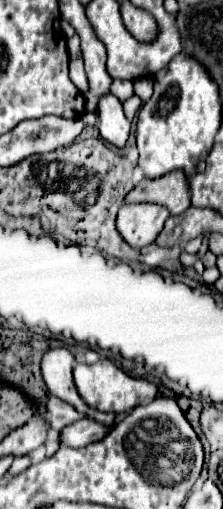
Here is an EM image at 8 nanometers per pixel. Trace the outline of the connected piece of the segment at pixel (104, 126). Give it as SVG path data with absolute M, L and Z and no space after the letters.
M108 92L108 96L100 96L100 108L96 108L96 112L100 120L100 136L106 142L122 148L130 134L130 120L122 110L122 102Z

